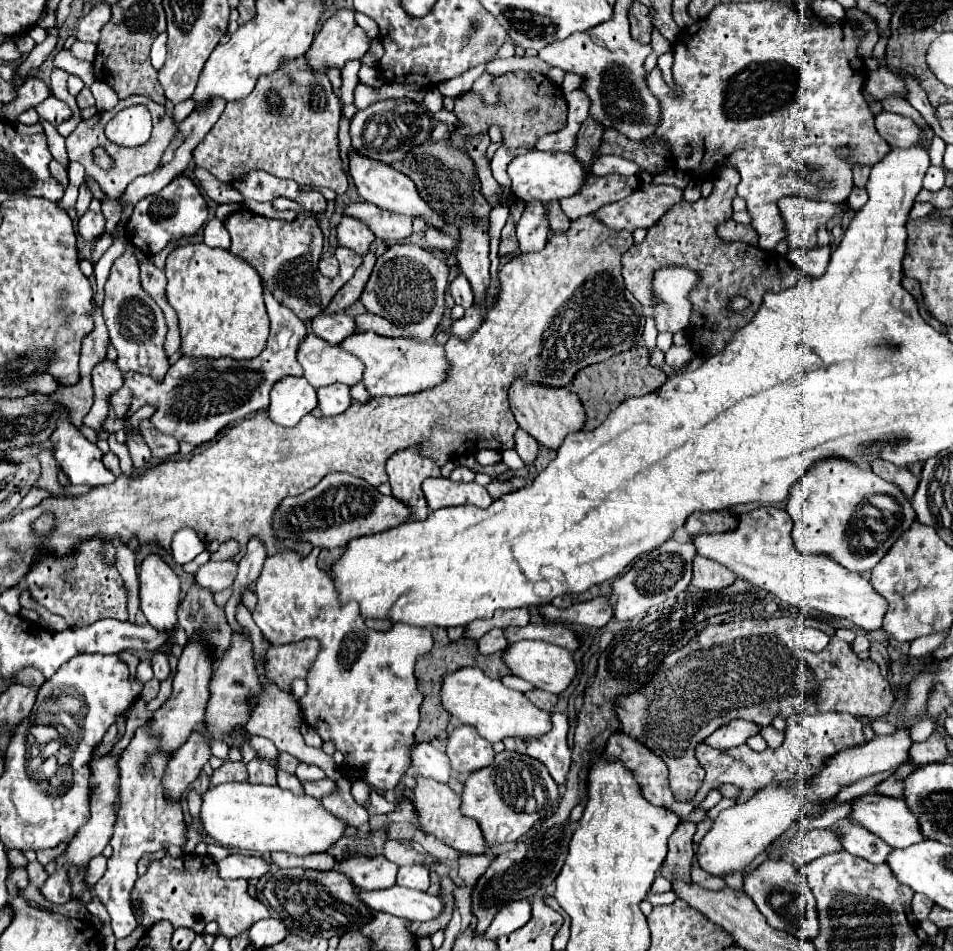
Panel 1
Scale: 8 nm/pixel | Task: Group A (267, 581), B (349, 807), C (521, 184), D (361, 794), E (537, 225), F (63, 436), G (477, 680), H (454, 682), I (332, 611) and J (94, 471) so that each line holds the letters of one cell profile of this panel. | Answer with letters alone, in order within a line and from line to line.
A I
B
C
D
E
F J
G H

